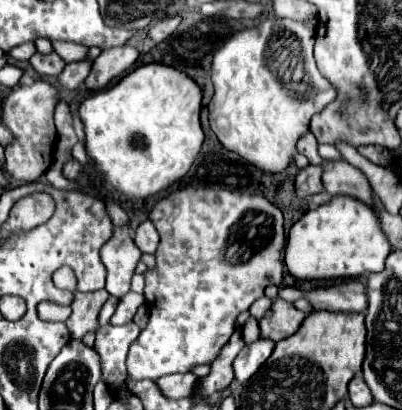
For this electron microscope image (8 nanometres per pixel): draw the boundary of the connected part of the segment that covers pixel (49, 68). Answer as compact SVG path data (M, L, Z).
M50 52L50 54L34 54L30 58L30 64L42 76L58 76L62 72L62 68L66 66L66 62L56 52Z

